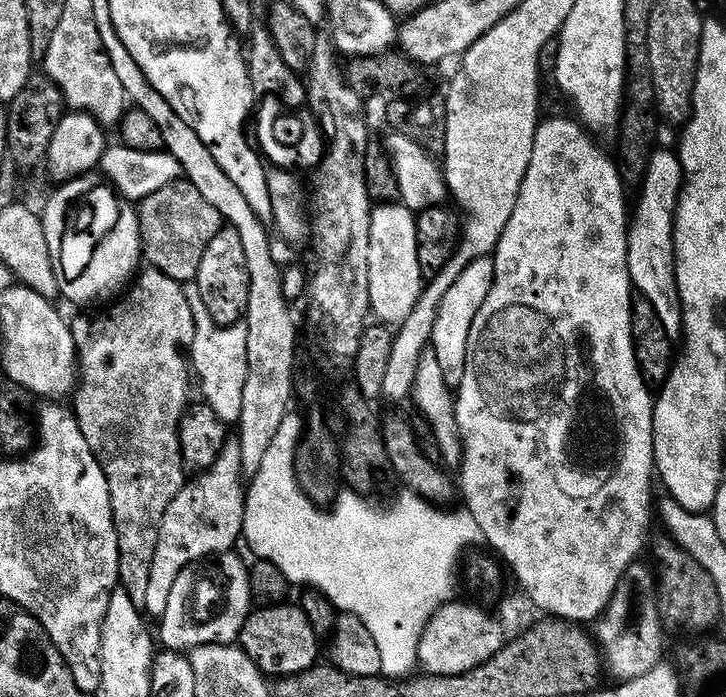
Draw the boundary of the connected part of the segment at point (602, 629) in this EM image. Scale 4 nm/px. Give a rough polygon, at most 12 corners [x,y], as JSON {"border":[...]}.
{"border":[[631,564],[595,621],[617,681],[661,663],[654,572]]}

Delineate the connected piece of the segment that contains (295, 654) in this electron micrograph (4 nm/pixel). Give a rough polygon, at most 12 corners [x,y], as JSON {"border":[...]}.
{"border":[[299,603],[253,607],[238,644],[265,677],[317,663]]}

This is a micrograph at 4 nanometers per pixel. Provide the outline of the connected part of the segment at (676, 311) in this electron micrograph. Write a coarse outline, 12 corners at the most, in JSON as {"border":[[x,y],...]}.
{"border":[[657,147],[628,221],[633,289],[681,335],[672,219],[684,186]]}

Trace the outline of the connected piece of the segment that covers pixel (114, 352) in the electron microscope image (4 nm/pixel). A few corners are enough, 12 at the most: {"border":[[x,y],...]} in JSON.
{"border":[[145,269],[70,324],[74,411],[143,604],[186,483],[194,314]]}

